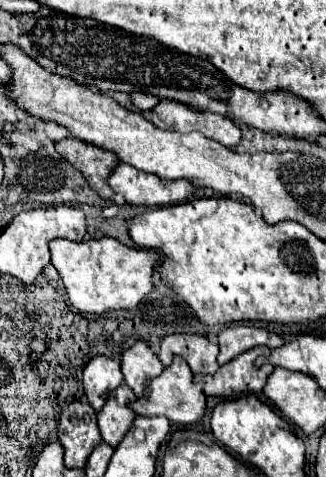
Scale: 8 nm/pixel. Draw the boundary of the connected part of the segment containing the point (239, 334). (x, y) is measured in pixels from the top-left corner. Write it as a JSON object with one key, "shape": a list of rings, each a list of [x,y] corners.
{"shape":[[[230,326],[218,334],[218,340],[220,340],[218,364],[226,364],[254,346],[268,344],[270,332],[264,328],[254,328],[254,326]]]}

